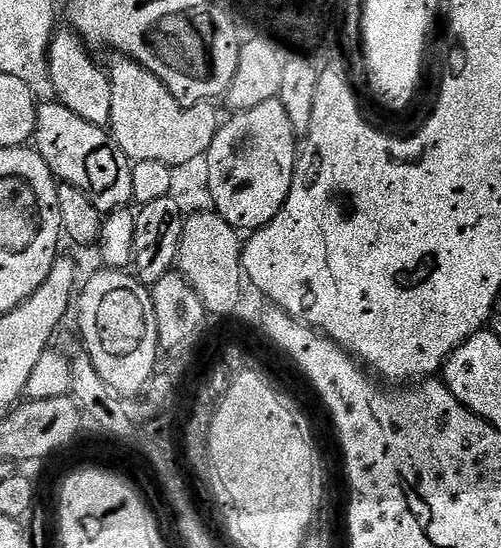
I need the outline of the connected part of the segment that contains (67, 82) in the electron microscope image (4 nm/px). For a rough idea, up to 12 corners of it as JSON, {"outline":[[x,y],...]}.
{"outline":[[71,29],[54,30],[54,96],[83,121],[108,128],[109,72]]}

